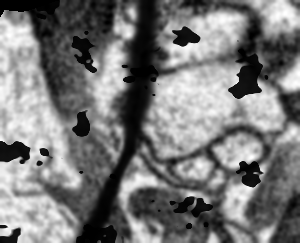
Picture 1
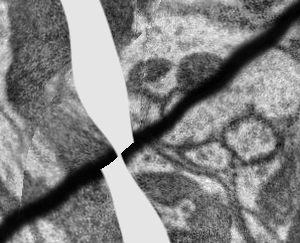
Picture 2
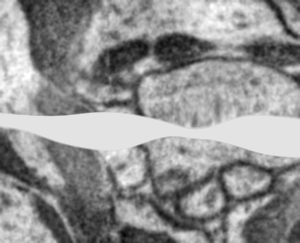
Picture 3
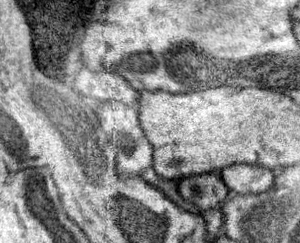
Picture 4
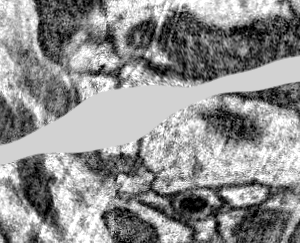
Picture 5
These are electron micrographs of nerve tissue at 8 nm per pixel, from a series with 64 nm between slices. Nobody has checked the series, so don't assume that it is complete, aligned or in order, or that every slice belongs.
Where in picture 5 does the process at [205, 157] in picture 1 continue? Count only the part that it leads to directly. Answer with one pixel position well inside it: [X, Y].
[195, 204]

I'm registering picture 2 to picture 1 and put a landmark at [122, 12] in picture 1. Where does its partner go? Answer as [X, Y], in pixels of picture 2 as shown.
[139, 13]

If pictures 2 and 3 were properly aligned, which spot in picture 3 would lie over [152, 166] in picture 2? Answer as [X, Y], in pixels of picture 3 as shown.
[150, 225]

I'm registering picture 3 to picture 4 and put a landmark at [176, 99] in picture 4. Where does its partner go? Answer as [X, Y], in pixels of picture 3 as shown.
[167, 72]

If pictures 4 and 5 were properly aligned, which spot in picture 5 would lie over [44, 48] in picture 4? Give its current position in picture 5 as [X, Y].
[48, 33]

